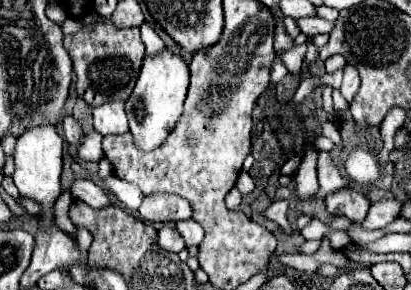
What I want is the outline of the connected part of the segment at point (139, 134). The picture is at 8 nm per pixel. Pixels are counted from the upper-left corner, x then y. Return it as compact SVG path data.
M163 50L161 54L145 58L137 84L125 102L129 132L133 134L133 144L139 150L151 152L165 142L165 138L177 126L179 116L183 112L187 86L189 86L189 66L181 56Z

